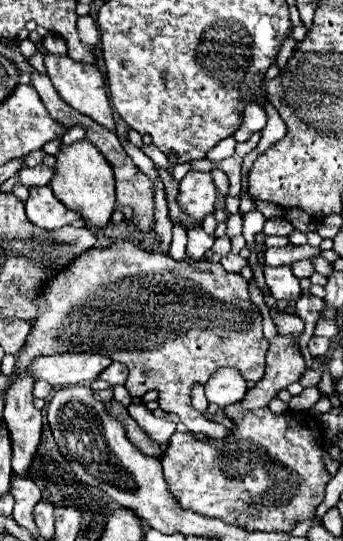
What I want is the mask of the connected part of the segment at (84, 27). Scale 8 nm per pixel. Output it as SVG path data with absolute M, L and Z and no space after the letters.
M78 16L78 34L80 34L80 40L88 46L96 46L98 42L98 28L96 28L96 22L92 20L92 16Z

